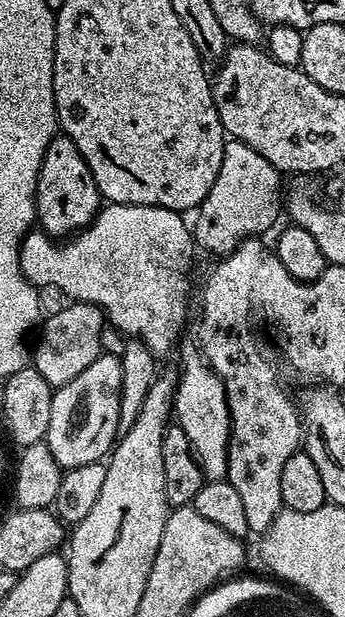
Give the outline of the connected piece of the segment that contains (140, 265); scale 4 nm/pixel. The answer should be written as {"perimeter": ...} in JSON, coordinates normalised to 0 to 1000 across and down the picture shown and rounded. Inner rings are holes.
{"perimeter":[[[304,331],[278,353],[229,378],[194,387],[154,387],[125,374],[87,374],[70,382],[70,392],[58,397],[58,431],[87,460],[107,465],[142,462],[151,468],[165,468],[174,475],[188,475],[197,485],[246,488],[264,494],[281,494],[301,506],[310,525],[325,527],[348,540],[371,540],[374,548],[403,549],[435,562],[435,569],[449,572],[455,580],[475,582],[475,577],[510,559],[510,551],[522,546],[522,538],[533,533],[533,519],[545,514],[545,441],[557,436],[557,404],[562,405],[559,373],[548,360],[533,360],[519,344],[507,339],[458,335],[455,332],[328,332]]]}

